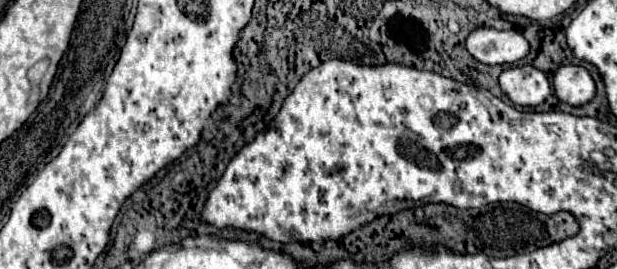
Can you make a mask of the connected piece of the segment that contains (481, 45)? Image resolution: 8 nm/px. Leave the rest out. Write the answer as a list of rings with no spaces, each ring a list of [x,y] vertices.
[[[478,27],[466,37],[466,49],[480,63],[512,65],[528,55],[530,45],[518,31],[498,31],[490,27]]]

